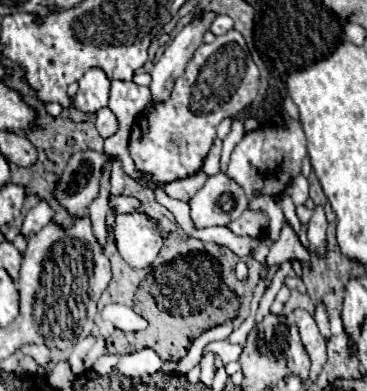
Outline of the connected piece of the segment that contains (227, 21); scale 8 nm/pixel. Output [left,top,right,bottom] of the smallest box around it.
[210,16,232,36]

